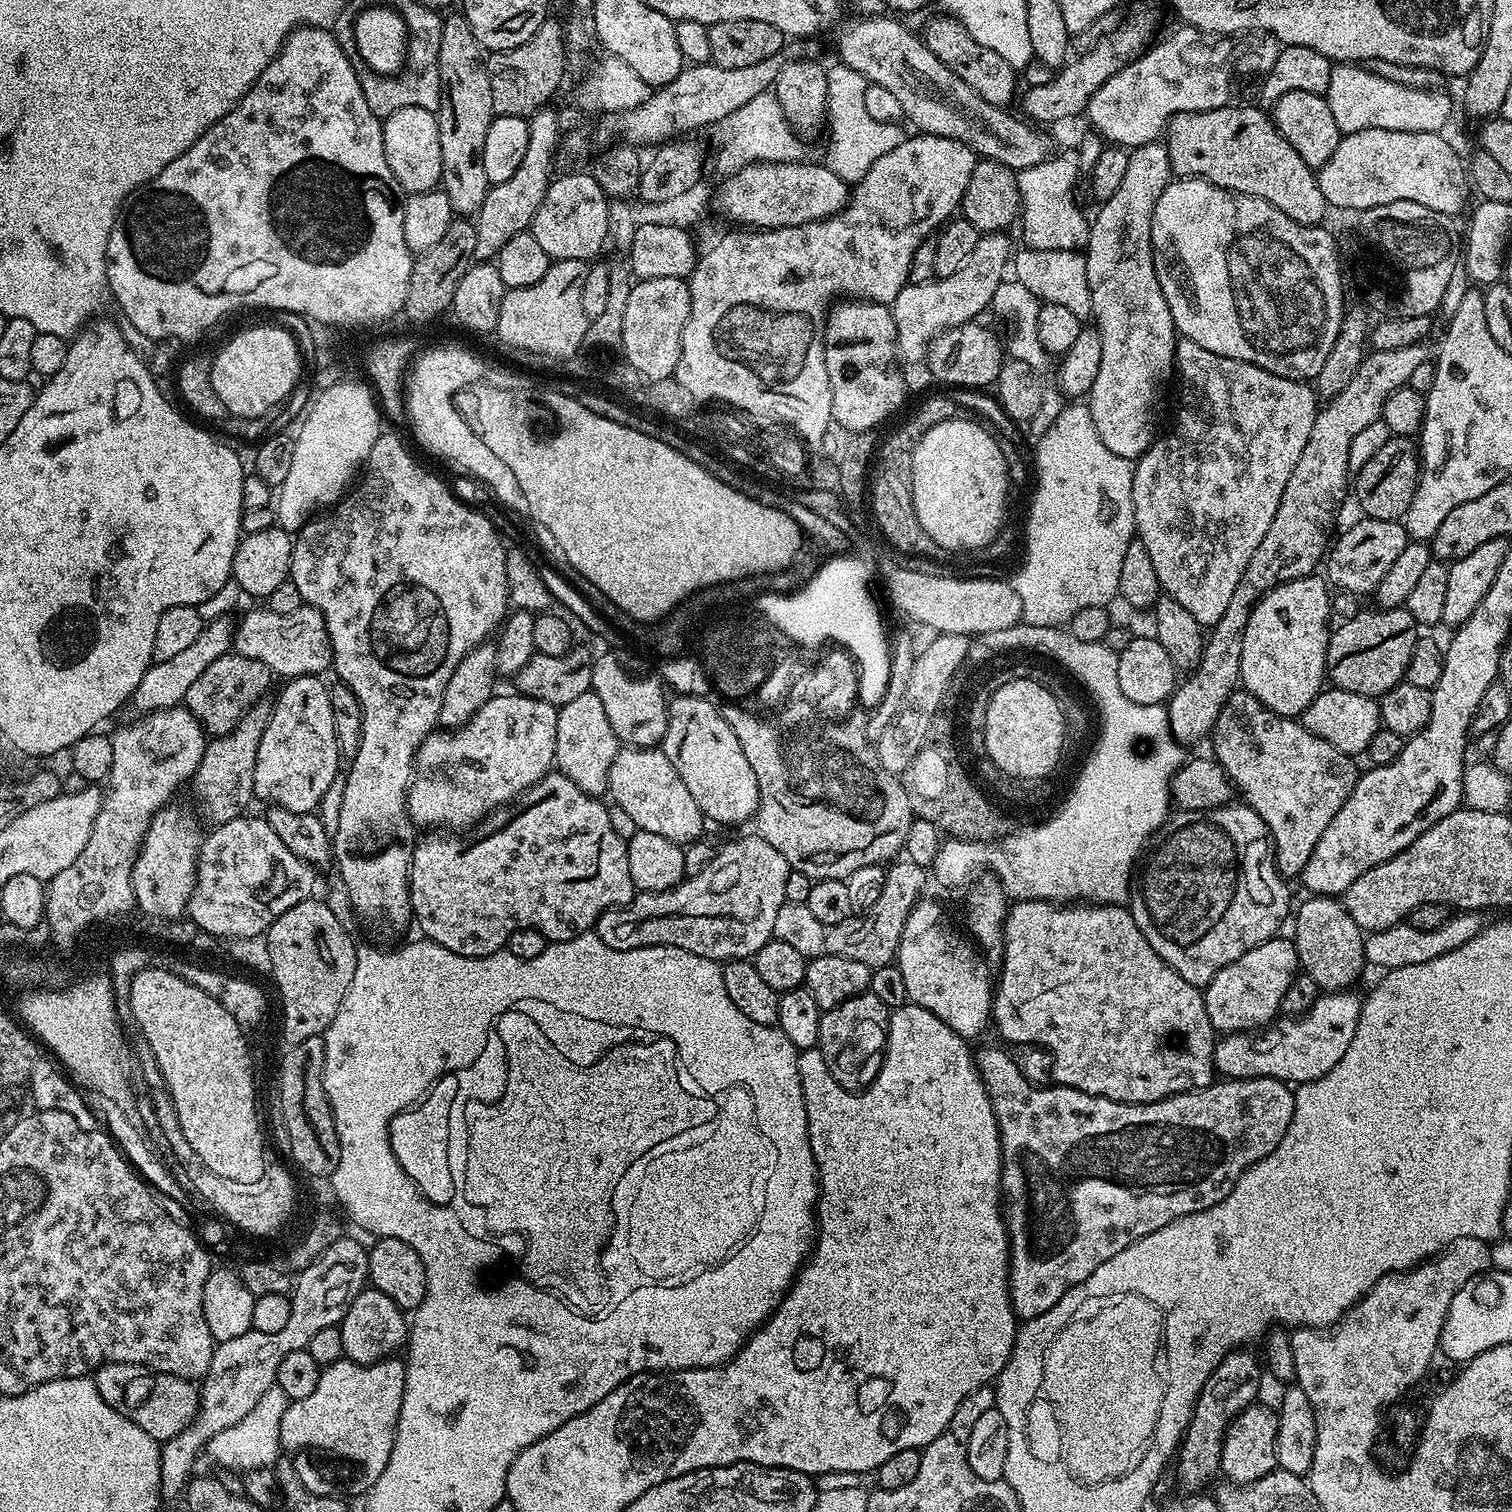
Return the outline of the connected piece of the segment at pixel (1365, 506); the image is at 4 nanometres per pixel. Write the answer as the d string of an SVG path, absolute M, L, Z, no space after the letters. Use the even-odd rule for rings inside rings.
M1395 436L1395 437L1389 437L1389 440L1387 440L1381 450L1378 450L1378 452L1371 456L1369 462L1366 462L1365 466L1362 466L1357 473L1355 473L1354 476L1354 483L1353 483L1353 491L1356 490L1356 496L1358 498L1358 502L1361 506L1361 508L1364 510L1363 515L1367 519L1372 519L1376 521L1401 521L1410 511L1411 506L1413 502L1413 498L1416 496L1416 490L1417 490L1417 482L1420 478L1420 455L1419 455L1419 447L1417 446L1417 443L1411 438L1406 436Z

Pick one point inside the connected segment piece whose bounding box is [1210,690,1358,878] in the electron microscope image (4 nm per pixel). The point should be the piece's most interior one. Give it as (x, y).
(1296, 782)

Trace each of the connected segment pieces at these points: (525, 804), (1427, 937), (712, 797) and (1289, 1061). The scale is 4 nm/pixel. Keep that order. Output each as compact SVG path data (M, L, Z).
M553 770L542 777L534 786L520 793L510 804L488 813L483 820L467 829L463 834L445 834L436 830L419 841L412 849L412 870L408 874L408 897L412 903L414 924L421 928L427 939L433 940L438 946L446 946L446 950L454 950L454 954L463 956L489 956L501 951L507 945L510 934L519 928L538 930L549 942L569 940L580 936L583 932L593 931L596 920L606 910L629 904L637 890L630 878L630 858L627 843L610 826L608 804L603 799L586 794L570 778L566 778L559 770Z
M1460 910L1449 915L1448 921L1438 930L1418 930L1413 924L1401 922L1386 930L1369 932L1364 938L1364 959L1379 970L1401 968L1402 966L1418 966L1418 962L1430 962L1430 958L1438 958L1458 946L1466 946L1470 938L1474 938L1486 926L1485 913L1480 910Z
M677 695L668 706L668 725L664 735L662 751L670 758L670 766L678 770L678 778L686 782L694 802L703 810L709 821L717 820L720 824L740 824L743 820L751 821L760 805L758 778L754 778L754 770L750 762L746 762L746 754L742 754L742 746L738 746L738 737L726 721L720 717L719 711L712 701L702 696Z
M1352 990L1343 992L1325 992L1317 998L1314 1006L1299 1018L1280 1018L1275 1022L1251 1032L1234 1032L1225 1035L1216 1045L1216 1071L1221 1077L1234 1080L1249 1080L1259 1076L1269 1076L1282 1080L1292 1086L1308 1084L1326 1075L1338 1062L1342 1062L1342 1054L1354 1042L1354 1030L1358 1030L1358 1018L1362 1000Z

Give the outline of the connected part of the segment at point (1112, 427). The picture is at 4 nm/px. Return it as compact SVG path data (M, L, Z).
M1155 142L1133 147L1128 152L1126 174L1118 190L1114 190L1114 194L1110 194L1110 198L1099 205L1096 217L1091 217L1084 256L1086 282L1092 295L1090 316L1096 319L1093 320L1094 326L1102 338L1102 362L1098 362L1098 378L1094 378L1094 386L1088 392L1086 403L1102 442L1106 442L1106 447L1114 450L1114 454L1133 462L1139 460L1153 440L1157 439L1156 411L1160 408L1160 391L1168 375L1171 372L1173 375L1176 358L1178 333L1170 306L1166 306L1162 286L1158 286L1158 274L1154 270L1152 257L1152 215L1158 198L1162 198L1162 190L1173 179L1167 143Z

